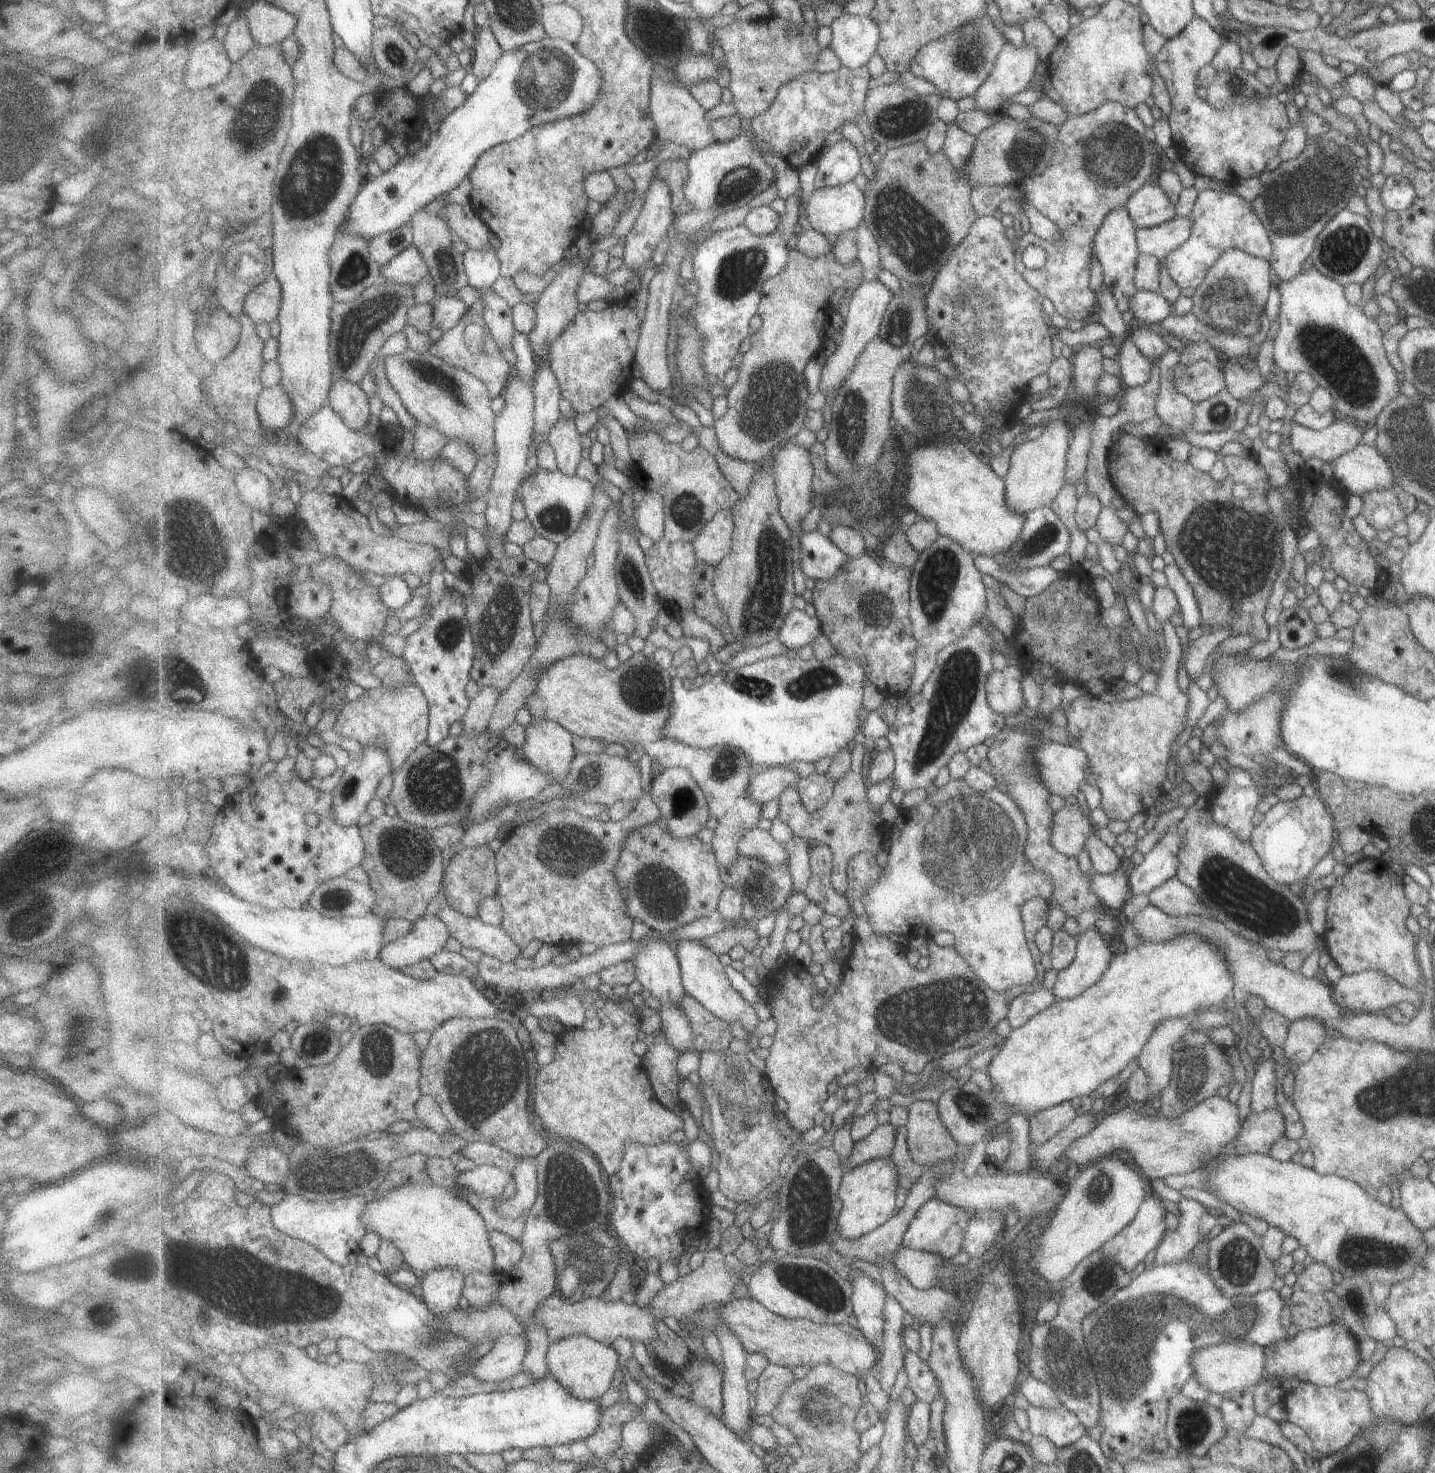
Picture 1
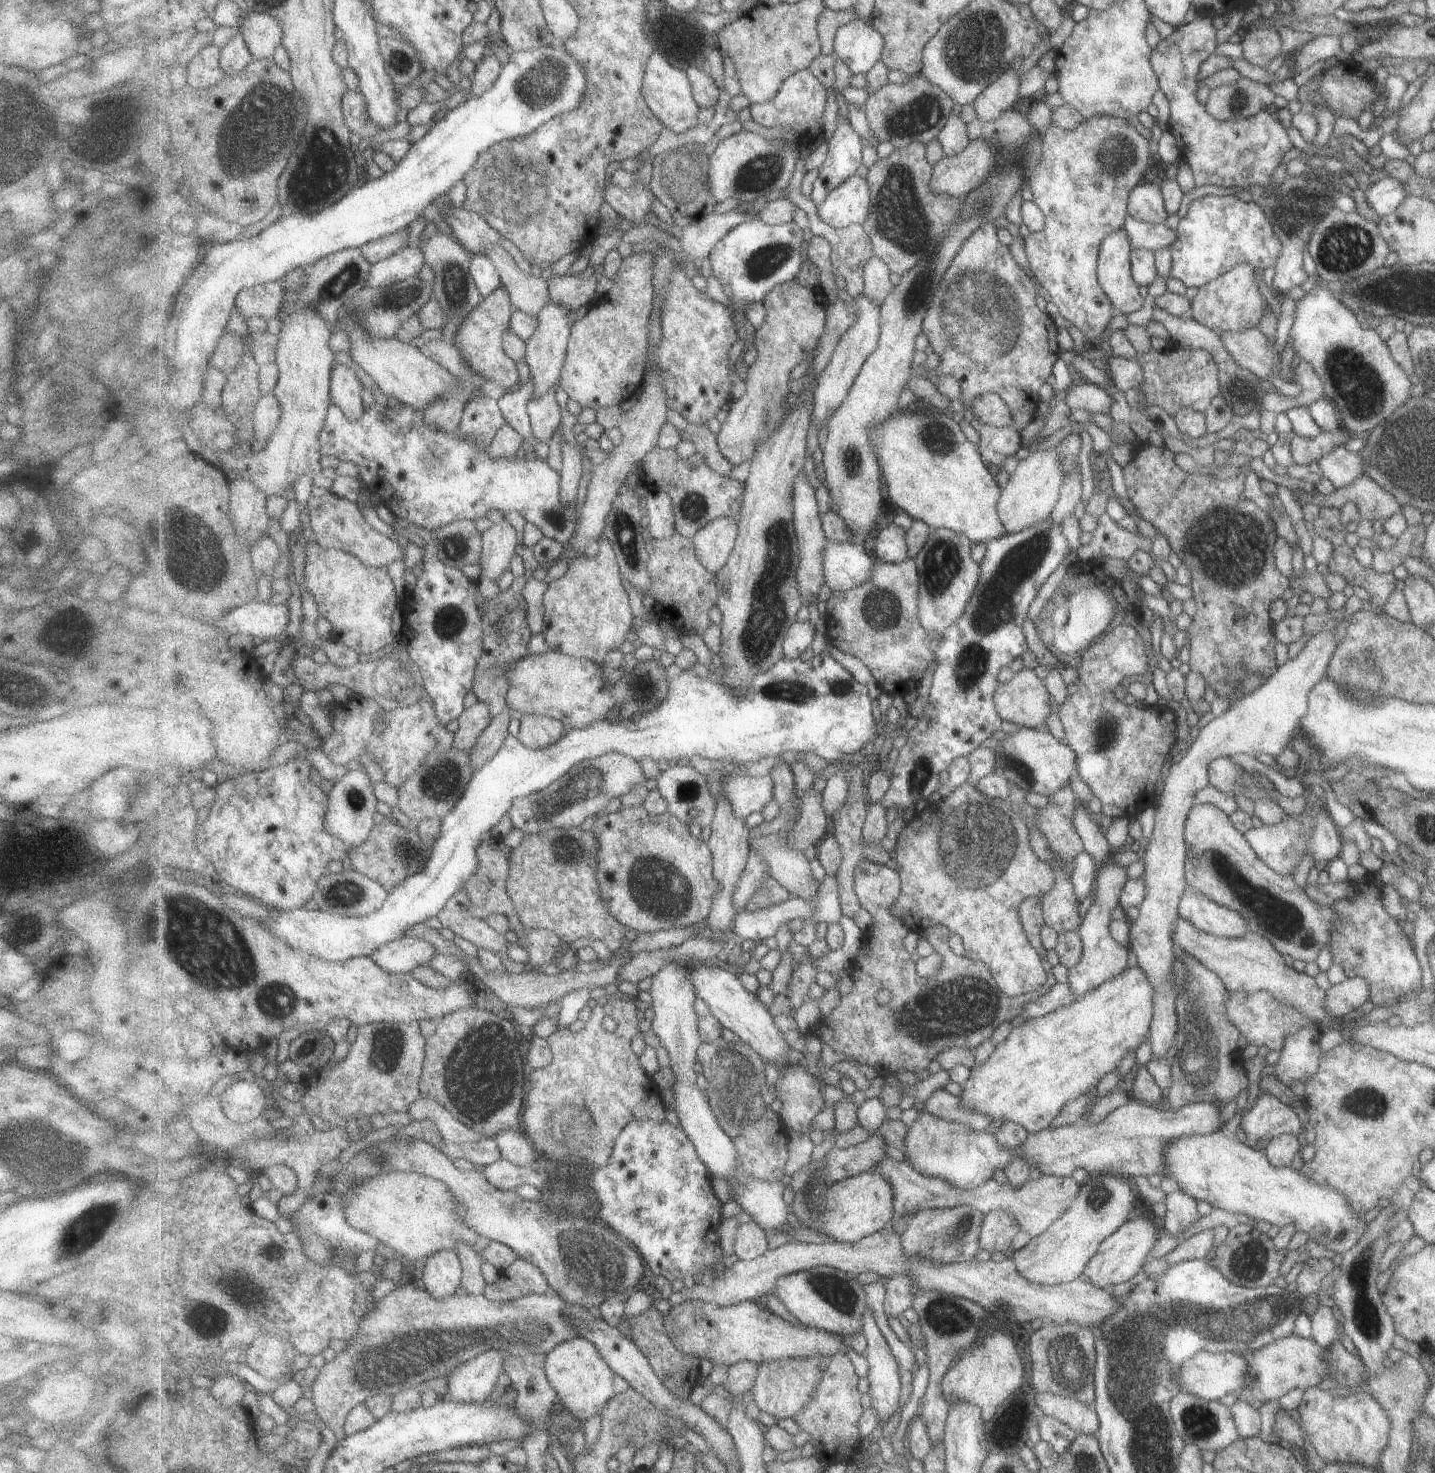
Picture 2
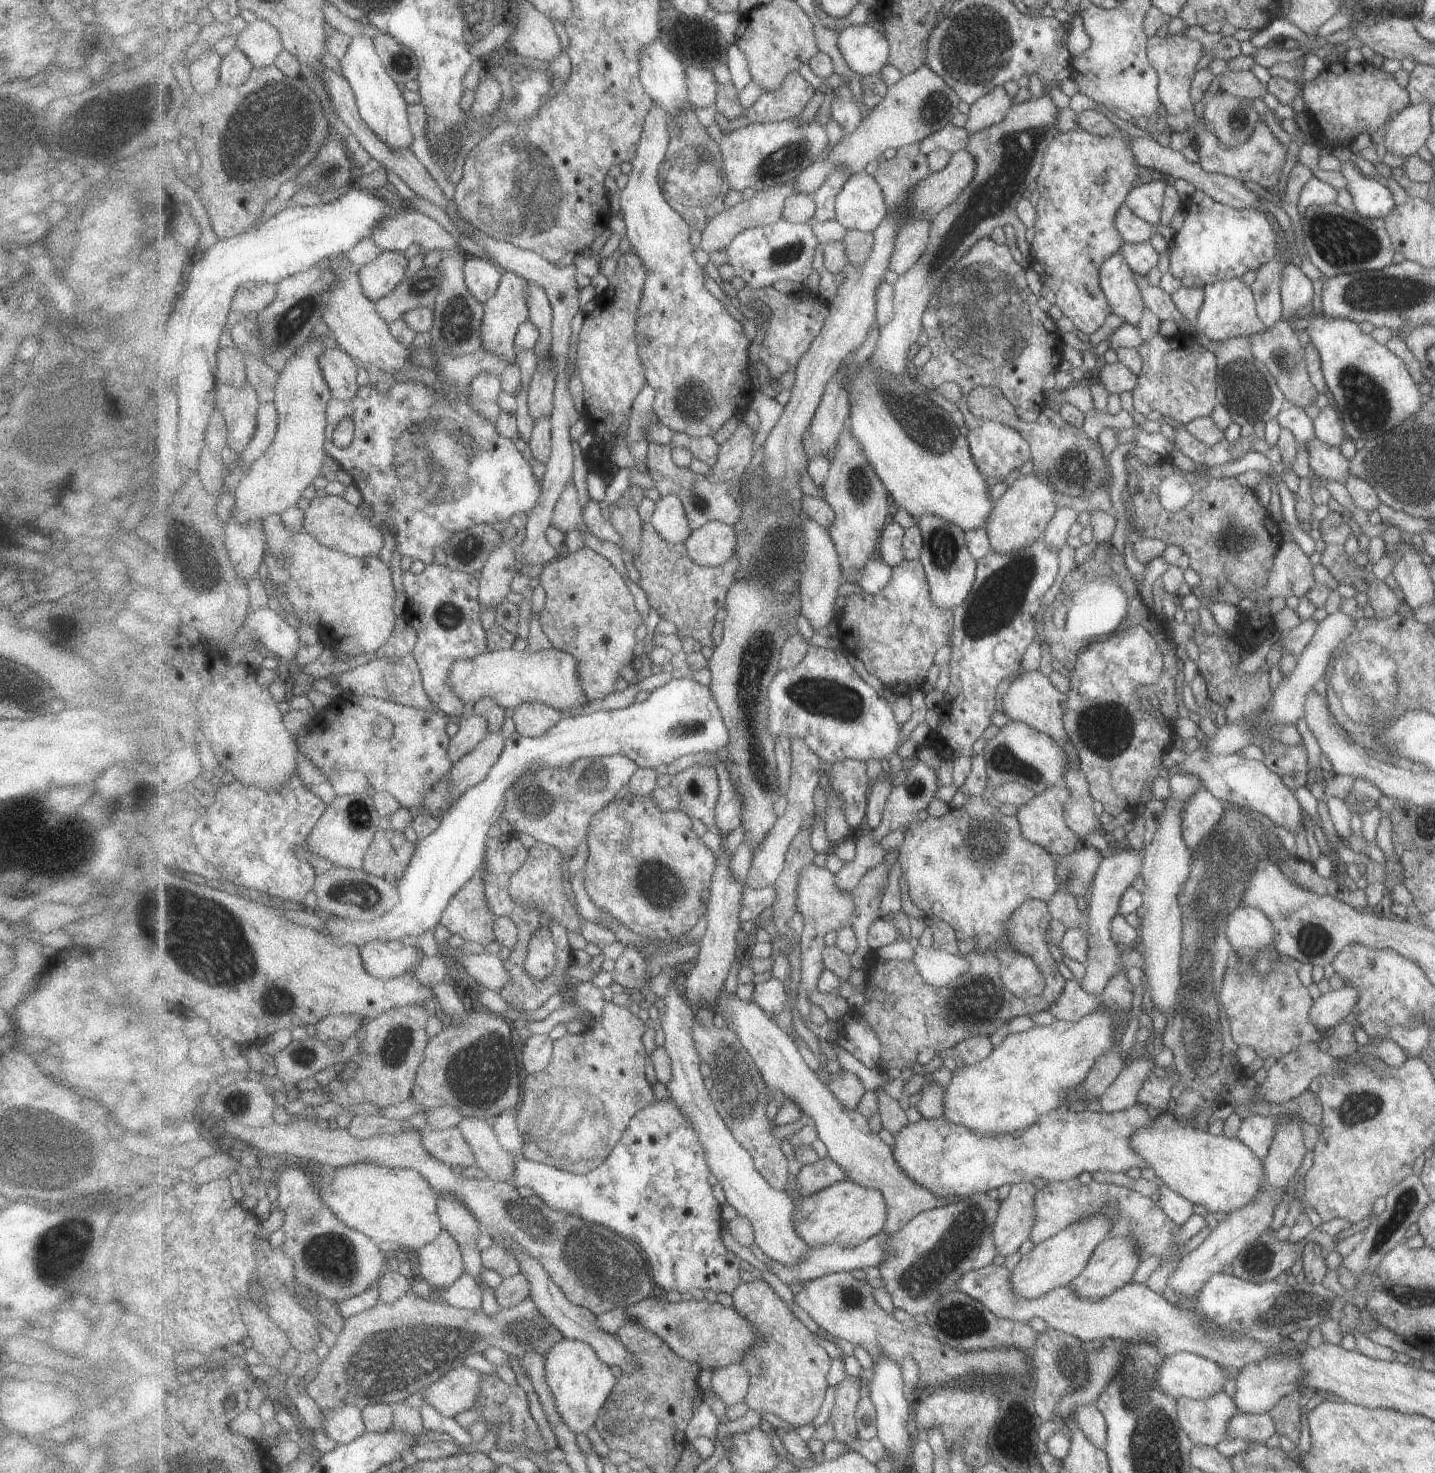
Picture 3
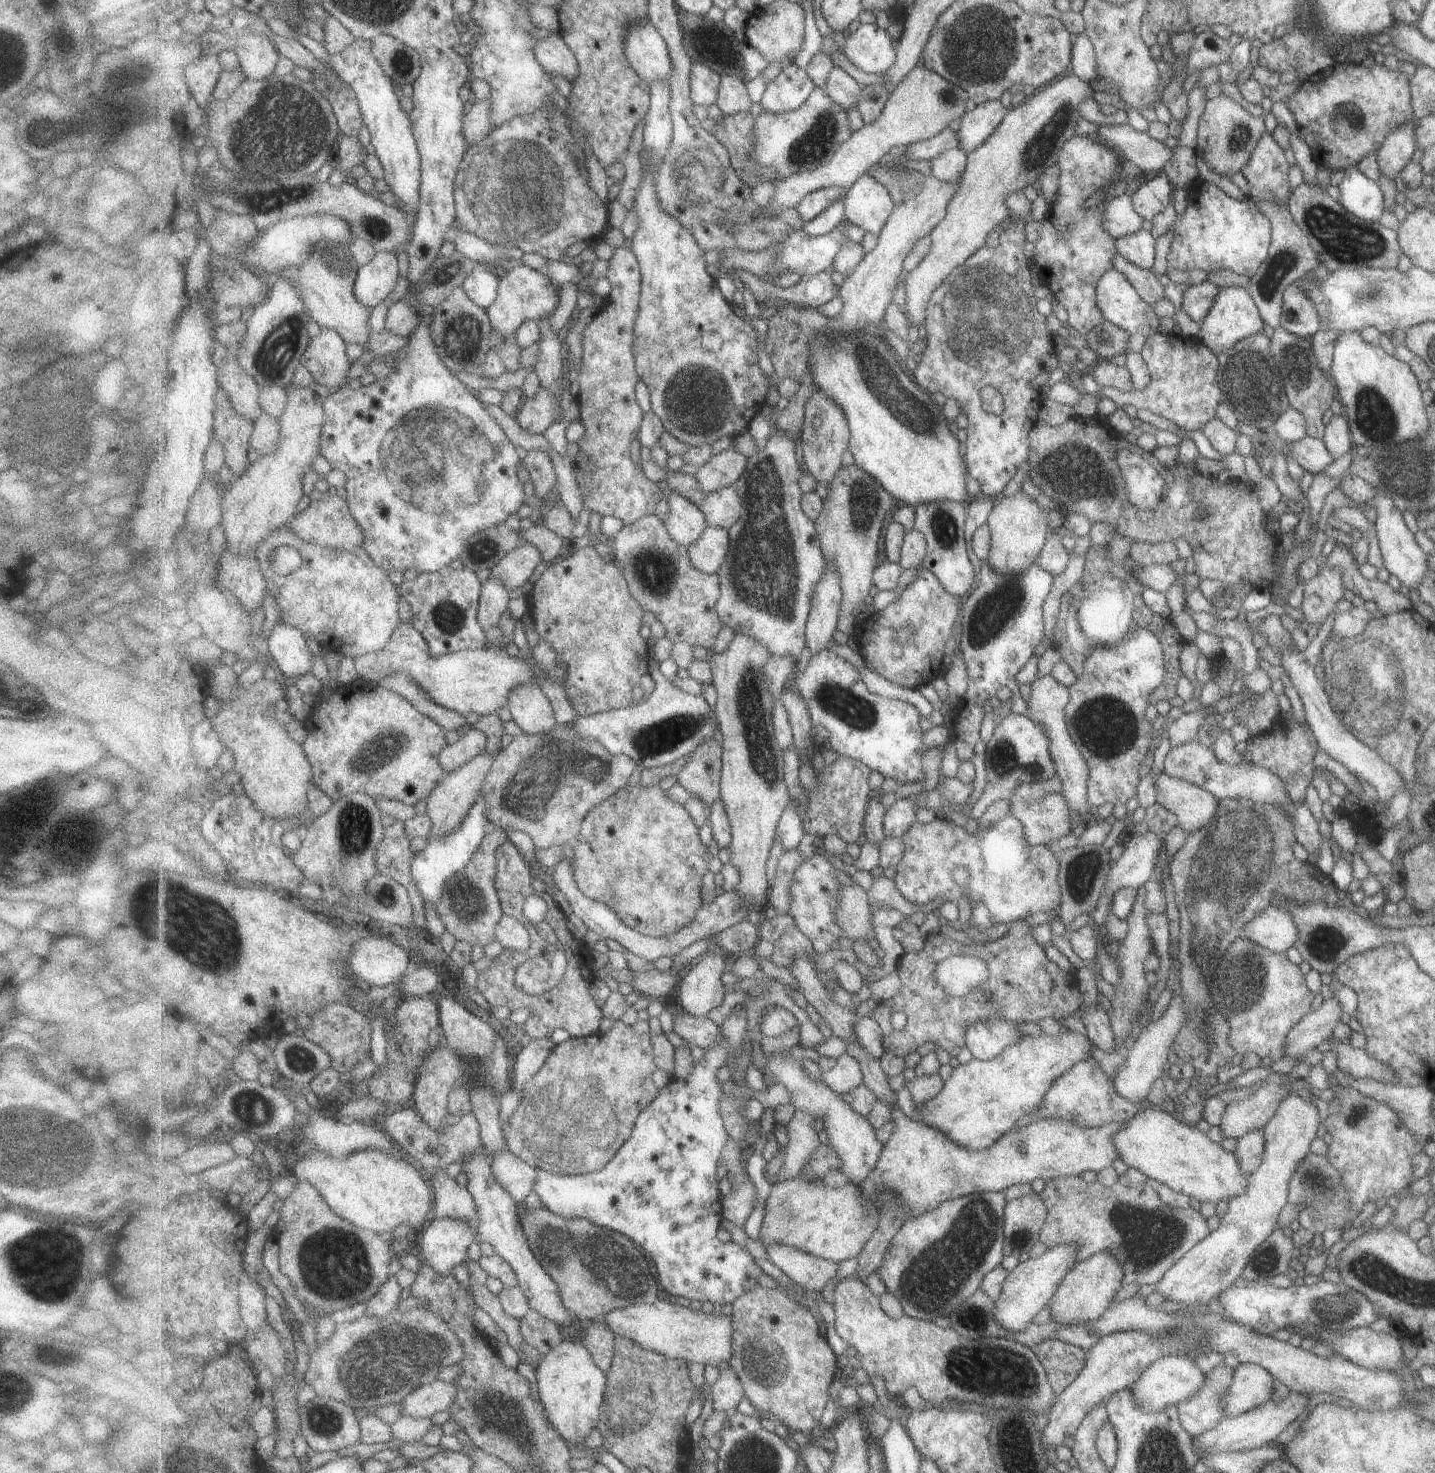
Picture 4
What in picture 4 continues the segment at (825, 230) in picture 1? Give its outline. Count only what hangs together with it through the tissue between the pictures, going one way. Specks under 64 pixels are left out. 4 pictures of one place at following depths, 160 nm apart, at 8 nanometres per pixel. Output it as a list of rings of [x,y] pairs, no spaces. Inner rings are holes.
[[[869,173],[859,177],[844,196],[842,203],[845,216],[851,224],[855,224],[868,232],[879,234],[887,224],[896,208],[892,194]]]

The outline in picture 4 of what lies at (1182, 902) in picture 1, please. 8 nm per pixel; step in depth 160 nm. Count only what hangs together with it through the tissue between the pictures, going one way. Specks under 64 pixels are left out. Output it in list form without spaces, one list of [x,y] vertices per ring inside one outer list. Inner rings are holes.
[[[1269,904],[1245,923],[1240,936],[1271,952],[1285,953],[1287,948],[1294,946],[1298,930],[1286,910]]]

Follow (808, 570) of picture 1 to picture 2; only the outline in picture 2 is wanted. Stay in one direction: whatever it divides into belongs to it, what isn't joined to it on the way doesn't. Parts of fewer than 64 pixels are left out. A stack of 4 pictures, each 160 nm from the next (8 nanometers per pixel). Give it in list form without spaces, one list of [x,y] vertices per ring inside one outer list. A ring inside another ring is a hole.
[[[828,540],[824,552],[824,573],[826,584],[833,591],[848,591],[871,580],[877,559],[871,558],[863,545],[854,545],[852,542],[840,543]]]

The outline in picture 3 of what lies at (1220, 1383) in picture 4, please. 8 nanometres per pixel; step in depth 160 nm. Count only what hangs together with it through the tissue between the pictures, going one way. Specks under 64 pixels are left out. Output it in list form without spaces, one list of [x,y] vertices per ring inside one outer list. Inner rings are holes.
[[[1224,1391],[1204,1399],[1177,1397],[1174,1403],[1179,1426],[1193,1445],[1214,1447],[1224,1440],[1227,1421],[1238,1412]]]

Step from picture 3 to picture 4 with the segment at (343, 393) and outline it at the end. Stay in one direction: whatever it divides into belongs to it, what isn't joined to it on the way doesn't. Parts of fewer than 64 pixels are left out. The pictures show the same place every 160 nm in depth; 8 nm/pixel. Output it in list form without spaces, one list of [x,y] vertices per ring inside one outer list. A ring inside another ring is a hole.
[[[322,329],[317,336],[312,336],[301,362],[313,376],[315,382],[328,386],[333,391],[341,384],[343,384],[342,388],[347,385],[347,382],[344,382],[347,380],[352,362],[347,356],[347,343],[336,330]]]

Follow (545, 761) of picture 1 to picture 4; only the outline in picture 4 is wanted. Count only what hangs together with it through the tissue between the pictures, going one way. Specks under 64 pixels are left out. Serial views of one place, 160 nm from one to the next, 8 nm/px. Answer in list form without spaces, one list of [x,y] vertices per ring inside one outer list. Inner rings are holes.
[[[533,681],[512,690],[507,707],[523,732],[547,734],[557,724],[551,702]]]

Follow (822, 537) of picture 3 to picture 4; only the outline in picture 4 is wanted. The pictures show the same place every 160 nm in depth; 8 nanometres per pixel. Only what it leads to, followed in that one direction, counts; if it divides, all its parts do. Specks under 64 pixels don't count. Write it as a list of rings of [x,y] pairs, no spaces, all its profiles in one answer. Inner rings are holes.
[[[827,560],[823,578],[817,583],[812,598],[812,612],[806,626],[806,638],[811,656],[827,649],[837,632],[844,592],[839,571]]]

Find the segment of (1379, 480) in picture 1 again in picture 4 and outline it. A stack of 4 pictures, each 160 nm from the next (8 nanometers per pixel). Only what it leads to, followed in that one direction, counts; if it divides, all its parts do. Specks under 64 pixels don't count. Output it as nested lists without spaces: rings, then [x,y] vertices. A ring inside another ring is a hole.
[[[1307,435],[1290,443],[1288,456],[1304,471],[1314,474],[1322,471],[1333,460],[1321,439]]]

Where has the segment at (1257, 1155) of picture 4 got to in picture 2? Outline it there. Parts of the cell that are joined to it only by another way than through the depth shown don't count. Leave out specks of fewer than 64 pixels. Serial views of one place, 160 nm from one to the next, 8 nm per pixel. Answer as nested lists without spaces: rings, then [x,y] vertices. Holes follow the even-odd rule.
[[[1260,1092],[1243,1112],[1239,1129],[1245,1134],[1244,1143],[1248,1147],[1263,1150],[1278,1134],[1289,1133],[1297,1137],[1301,1127],[1293,1107]]]

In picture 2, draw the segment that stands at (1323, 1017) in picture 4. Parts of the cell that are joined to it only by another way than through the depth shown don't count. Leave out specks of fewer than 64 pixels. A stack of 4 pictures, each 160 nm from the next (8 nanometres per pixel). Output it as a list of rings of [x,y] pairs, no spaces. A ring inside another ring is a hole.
[[[1346,978],[1324,991],[1322,1007],[1329,1017],[1340,1020],[1342,1016],[1351,1010],[1356,1010],[1367,1001],[1368,994],[1369,985],[1364,978]]]

